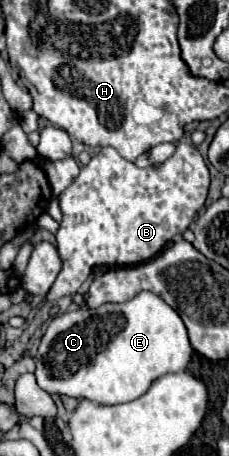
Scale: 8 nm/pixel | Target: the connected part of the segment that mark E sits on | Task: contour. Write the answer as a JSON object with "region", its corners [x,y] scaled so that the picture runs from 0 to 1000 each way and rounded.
{"region":[[[607,640],[590,654],[555,662],[467,662],[450,684],[502,684],[502,693],[537,693],[537,719],[520,719],[520,737],[485,737],[328,825],[293,825],[293,833],[240,833],[240,825],[205,825],[205,807],[170,798],[153,807],[162,842],[249,868],[310,873],[380,873],[424,886],[537,886],[598,877],[642,860],[668,833],[738,816],[799,816],[834,789],[843,763],[817,741],[817,724],[782,689],[729,671],[668,640]]]}

